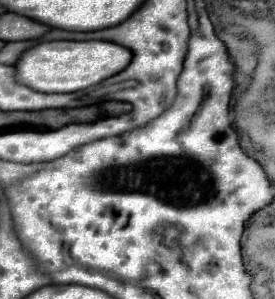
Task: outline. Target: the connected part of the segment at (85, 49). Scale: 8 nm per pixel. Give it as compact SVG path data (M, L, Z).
M46 41L24 51L16 63L16 79L42 93L76 93L124 71L132 53L110 41Z

